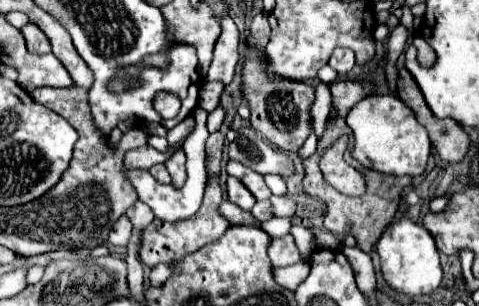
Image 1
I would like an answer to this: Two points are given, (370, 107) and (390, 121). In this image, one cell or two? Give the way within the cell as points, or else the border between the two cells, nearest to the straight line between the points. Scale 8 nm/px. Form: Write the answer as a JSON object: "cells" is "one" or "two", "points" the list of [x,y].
{"cells":"one","points":[[374,118]]}

